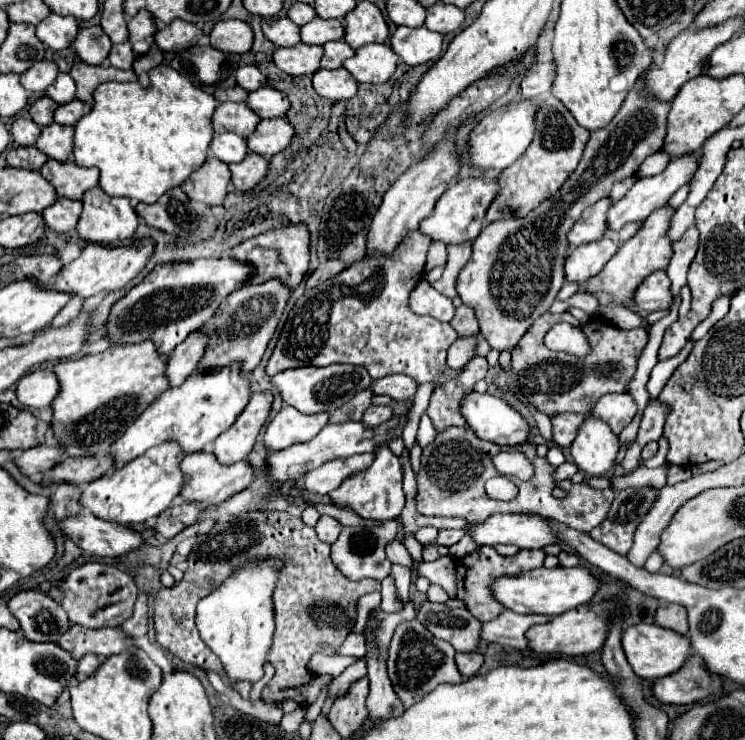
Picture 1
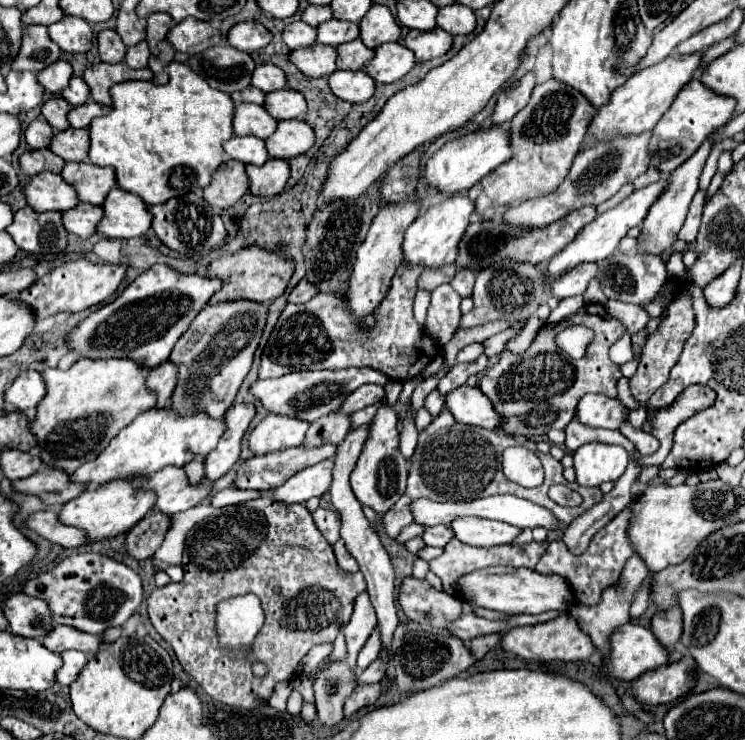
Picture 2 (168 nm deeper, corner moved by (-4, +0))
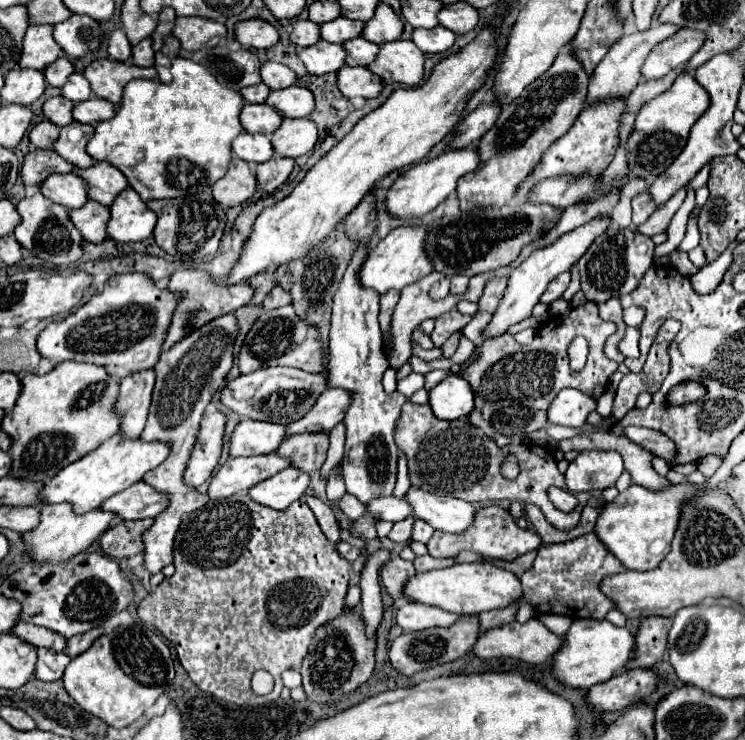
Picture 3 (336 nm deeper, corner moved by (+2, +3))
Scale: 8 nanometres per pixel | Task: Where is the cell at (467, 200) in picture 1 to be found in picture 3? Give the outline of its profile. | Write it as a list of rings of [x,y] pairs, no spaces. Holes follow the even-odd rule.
[[[398,227],[390,231],[384,239],[380,239],[366,255],[360,271],[358,281],[366,289],[374,289],[380,295],[384,295],[390,289],[402,291],[402,287],[412,285],[432,273],[432,265],[426,259],[424,253],[424,237],[428,233],[428,227]]]

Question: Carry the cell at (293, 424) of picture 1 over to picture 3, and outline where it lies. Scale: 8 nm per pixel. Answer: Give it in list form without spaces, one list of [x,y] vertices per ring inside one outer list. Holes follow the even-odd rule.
[[[242,419],[230,437],[232,457],[250,457],[274,453],[282,443],[286,427],[276,423],[260,423],[254,419]]]

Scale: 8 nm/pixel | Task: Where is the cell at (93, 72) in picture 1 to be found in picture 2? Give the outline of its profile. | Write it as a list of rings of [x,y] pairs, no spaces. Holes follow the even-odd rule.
[[[100,62],[86,68],[82,78],[90,88],[92,100],[96,100],[98,104],[110,104],[108,90],[112,84],[126,82],[126,80],[152,80],[152,72],[148,68],[142,68],[142,70],[128,68],[124,62],[118,62],[118,64]]]

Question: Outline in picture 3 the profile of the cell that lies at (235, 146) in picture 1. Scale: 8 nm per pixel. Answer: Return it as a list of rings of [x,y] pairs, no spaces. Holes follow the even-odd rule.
[[[262,133],[238,135],[232,143],[232,149],[234,149],[234,157],[244,159],[248,163],[264,163],[274,157],[274,147],[270,143],[270,137]]]

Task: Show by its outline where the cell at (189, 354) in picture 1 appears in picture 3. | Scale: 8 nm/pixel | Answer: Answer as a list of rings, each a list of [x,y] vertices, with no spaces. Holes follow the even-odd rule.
[[[138,371],[120,379],[120,391],[116,399],[116,413],[120,413],[120,435],[124,439],[140,437],[154,389],[154,371]]]

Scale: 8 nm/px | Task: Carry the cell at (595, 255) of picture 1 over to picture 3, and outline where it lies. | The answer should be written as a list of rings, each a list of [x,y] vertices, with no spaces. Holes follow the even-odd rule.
[[[566,271],[566,273],[560,273],[556,279],[552,279],[552,283],[548,285],[548,289],[542,293],[540,303],[550,305],[554,299],[562,297],[562,293],[564,293],[566,287],[568,287],[568,283],[570,283],[570,273],[568,273],[568,271]]]

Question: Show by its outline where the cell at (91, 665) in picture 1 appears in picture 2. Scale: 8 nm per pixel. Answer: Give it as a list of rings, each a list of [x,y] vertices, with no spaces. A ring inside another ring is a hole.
[[[68,650],[68,652],[62,652],[60,654],[62,660],[64,660],[64,666],[58,670],[58,682],[62,684],[72,684],[74,680],[78,680],[78,674],[82,672],[82,668],[86,666],[88,662],[88,656],[82,654],[82,652],[76,652],[76,650]]]

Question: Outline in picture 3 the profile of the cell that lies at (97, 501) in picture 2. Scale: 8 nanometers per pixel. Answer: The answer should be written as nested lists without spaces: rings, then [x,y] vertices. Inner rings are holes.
[[[58,503],[58,505],[44,505],[40,511],[40,523],[32,531],[22,533],[22,541],[26,545],[26,553],[34,563],[60,563],[76,557],[78,553],[86,551],[116,519],[116,515],[106,511],[90,511],[84,515],[76,515],[72,511],[72,505]]]

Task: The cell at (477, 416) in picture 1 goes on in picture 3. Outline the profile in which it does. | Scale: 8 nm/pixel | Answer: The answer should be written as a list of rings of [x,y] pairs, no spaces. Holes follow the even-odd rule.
[[[448,375],[428,395],[428,405],[438,419],[462,419],[474,409],[472,389],[460,375]]]

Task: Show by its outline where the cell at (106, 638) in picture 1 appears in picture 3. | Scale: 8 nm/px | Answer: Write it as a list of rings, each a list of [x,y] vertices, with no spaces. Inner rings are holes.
[[[20,621],[16,627],[12,627],[12,633],[28,643],[32,643],[34,647],[48,647],[52,651],[64,651],[66,647],[66,639],[50,629],[32,625],[32,623],[24,623]]]

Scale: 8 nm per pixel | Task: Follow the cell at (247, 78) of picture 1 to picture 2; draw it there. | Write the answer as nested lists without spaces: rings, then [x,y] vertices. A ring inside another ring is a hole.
[[[260,64],[252,74],[252,86],[256,86],[262,92],[280,90],[286,86],[286,74],[272,64]]]

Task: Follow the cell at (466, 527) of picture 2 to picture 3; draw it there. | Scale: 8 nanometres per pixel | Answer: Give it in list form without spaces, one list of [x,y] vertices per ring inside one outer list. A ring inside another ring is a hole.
[[[412,485],[406,493],[408,503],[412,503],[412,511],[418,519],[426,521],[434,529],[458,533],[472,525],[474,519],[474,505],[448,497],[448,495],[434,495],[416,485]]]

